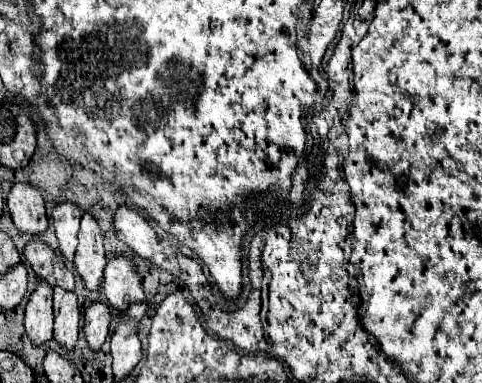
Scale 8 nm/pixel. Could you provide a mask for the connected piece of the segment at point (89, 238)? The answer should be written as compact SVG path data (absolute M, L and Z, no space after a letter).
M85 212L81 218L79 228L79 246L75 252L75 268L79 276L83 278L87 290L99 290L103 268L107 264L105 250L103 250L103 232L97 224L97 220Z

